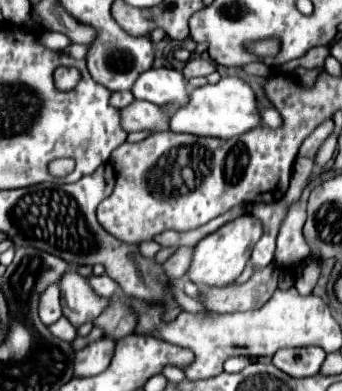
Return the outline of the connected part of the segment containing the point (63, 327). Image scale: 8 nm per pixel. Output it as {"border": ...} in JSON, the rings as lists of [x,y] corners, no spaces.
{"border":[[[60,317],[48,329],[52,335],[56,335],[58,339],[64,339],[64,341],[74,341],[74,337],[76,337],[76,327],[72,327],[72,323],[66,317]]]}

